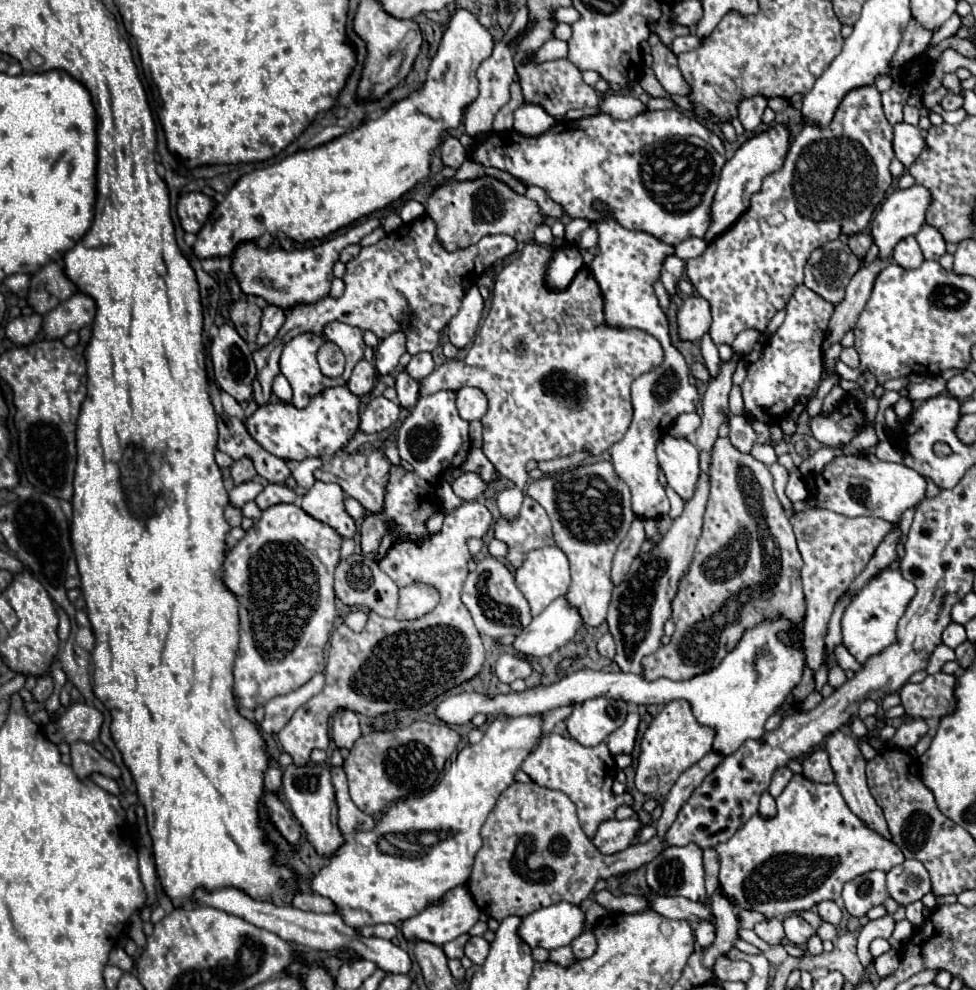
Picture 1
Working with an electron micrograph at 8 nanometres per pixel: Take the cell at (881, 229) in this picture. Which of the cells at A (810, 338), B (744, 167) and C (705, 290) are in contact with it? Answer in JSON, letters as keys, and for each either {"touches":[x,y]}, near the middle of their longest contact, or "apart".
{"A":"apart","B":"apart","C":{"touches":[877,208]}}

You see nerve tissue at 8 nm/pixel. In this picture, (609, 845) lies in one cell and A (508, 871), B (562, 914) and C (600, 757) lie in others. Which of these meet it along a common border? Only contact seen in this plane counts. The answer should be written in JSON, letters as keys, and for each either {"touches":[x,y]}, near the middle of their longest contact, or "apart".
{"A":{"touches":[611,853]},"B":"apart","C":{"touches":[600,824]}}

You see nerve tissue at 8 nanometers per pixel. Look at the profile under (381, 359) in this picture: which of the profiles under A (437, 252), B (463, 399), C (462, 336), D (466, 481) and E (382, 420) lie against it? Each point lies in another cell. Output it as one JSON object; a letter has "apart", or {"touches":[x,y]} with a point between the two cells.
{"A":{"touches":[403,334]},"B":"apart","C":"apart","D":"apart","E":"apart"}

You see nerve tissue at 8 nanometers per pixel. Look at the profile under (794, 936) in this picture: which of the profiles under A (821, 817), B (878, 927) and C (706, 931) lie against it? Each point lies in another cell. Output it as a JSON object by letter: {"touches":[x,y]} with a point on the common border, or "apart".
{"A":{"touches":[790,914]},"B":"apart","C":"apart"}

